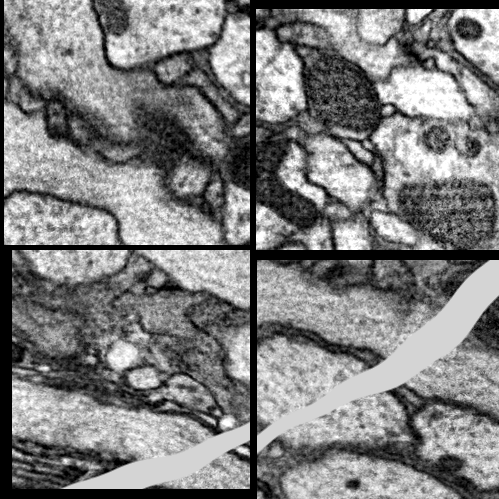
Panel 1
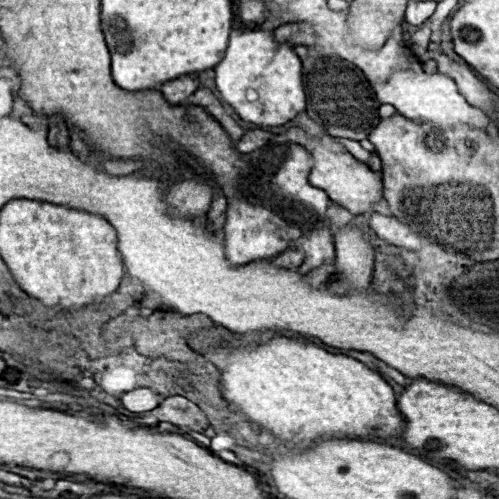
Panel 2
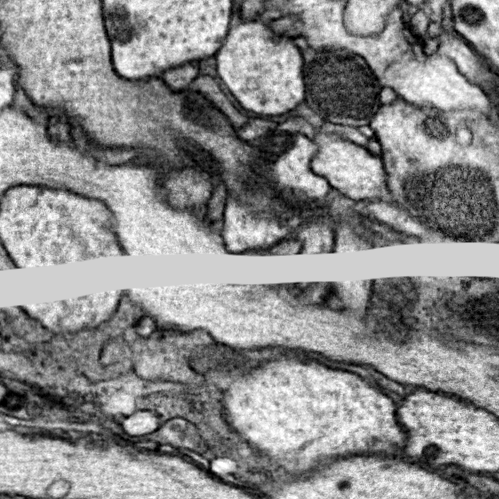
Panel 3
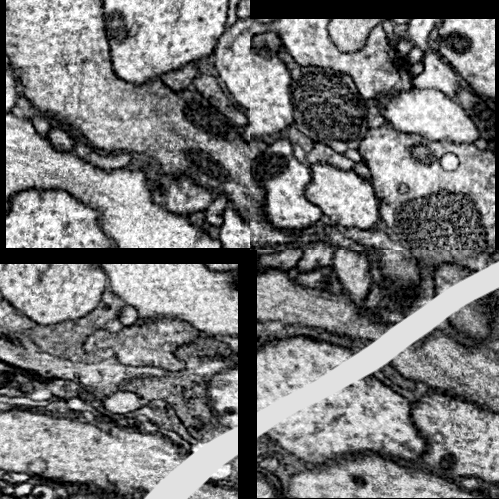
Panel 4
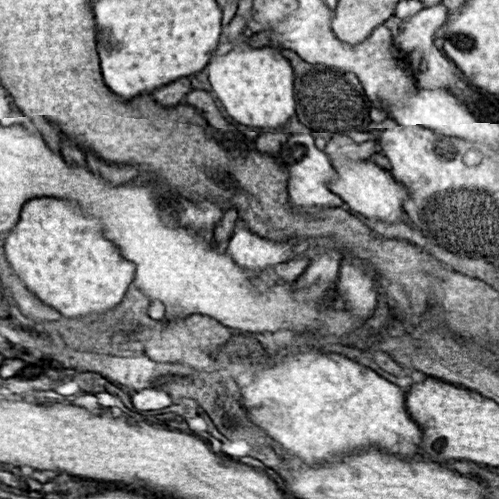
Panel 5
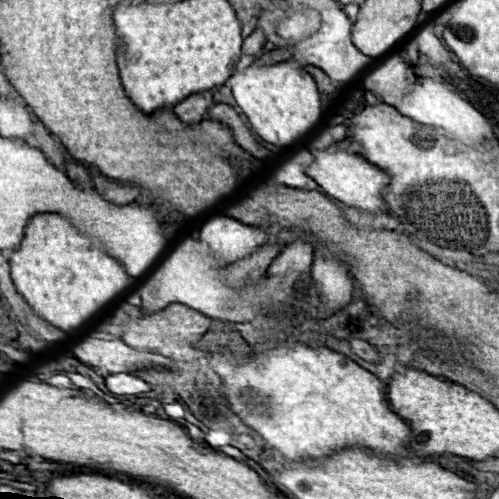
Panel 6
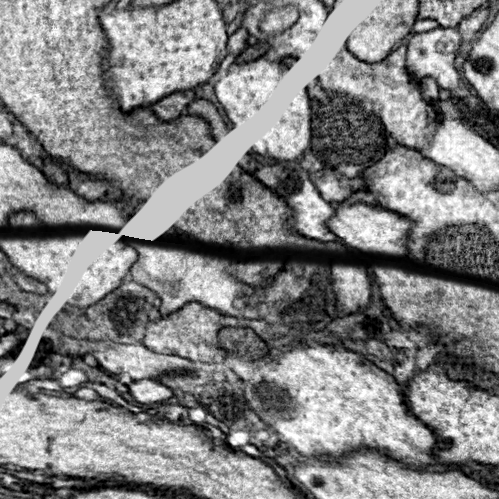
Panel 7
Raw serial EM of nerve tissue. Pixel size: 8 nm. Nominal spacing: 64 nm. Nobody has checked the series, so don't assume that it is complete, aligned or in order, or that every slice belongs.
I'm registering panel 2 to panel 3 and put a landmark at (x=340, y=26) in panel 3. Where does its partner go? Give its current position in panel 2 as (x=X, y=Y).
(x=340, y=37)

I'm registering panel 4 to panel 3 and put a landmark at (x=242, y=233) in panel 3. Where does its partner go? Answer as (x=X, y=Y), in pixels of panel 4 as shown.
(x=242, y=236)

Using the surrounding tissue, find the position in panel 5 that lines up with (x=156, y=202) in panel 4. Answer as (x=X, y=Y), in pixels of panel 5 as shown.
(x=167, y=214)

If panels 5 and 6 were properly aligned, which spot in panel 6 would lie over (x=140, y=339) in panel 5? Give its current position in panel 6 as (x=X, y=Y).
(x=115, y=322)

